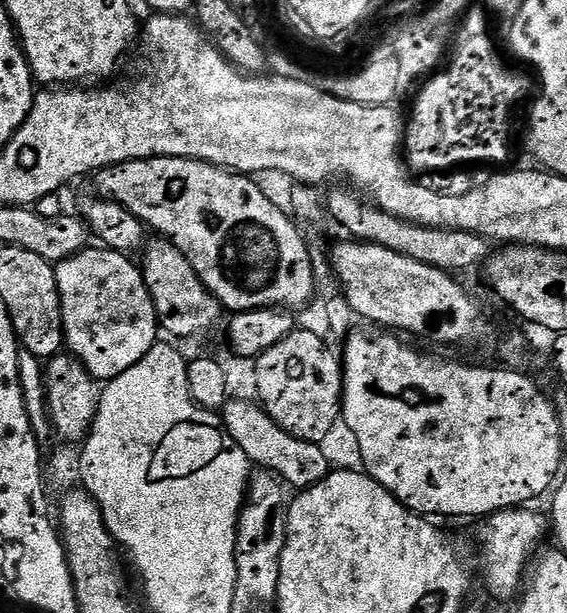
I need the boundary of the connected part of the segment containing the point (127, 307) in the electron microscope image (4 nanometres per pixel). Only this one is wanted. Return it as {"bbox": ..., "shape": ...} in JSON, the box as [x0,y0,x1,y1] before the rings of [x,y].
{"bbox":[55,245,161,381],"shape":[[[95,245],[63,259],[55,267],[57,289],[61,297],[63,310],[63,338],[70,354],[97,381],[116,379],[125,369],[133,369],[149,349],[153,349],[161,335],[159,319],[155,315],[155,306],[149,297],[149,289],[143,280],[143,272],[130,263],[122,251],[112,251],[102,245]]]}

